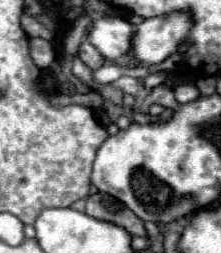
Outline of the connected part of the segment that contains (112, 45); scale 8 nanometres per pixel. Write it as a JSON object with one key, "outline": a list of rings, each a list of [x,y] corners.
{"outline":[[[102,17],[94,21],[92,31],[88,33],[88,41],[112,63],[132,69],[138,67],[138,59],[132,53],[132,37],[134,27],[122,17]]]}

